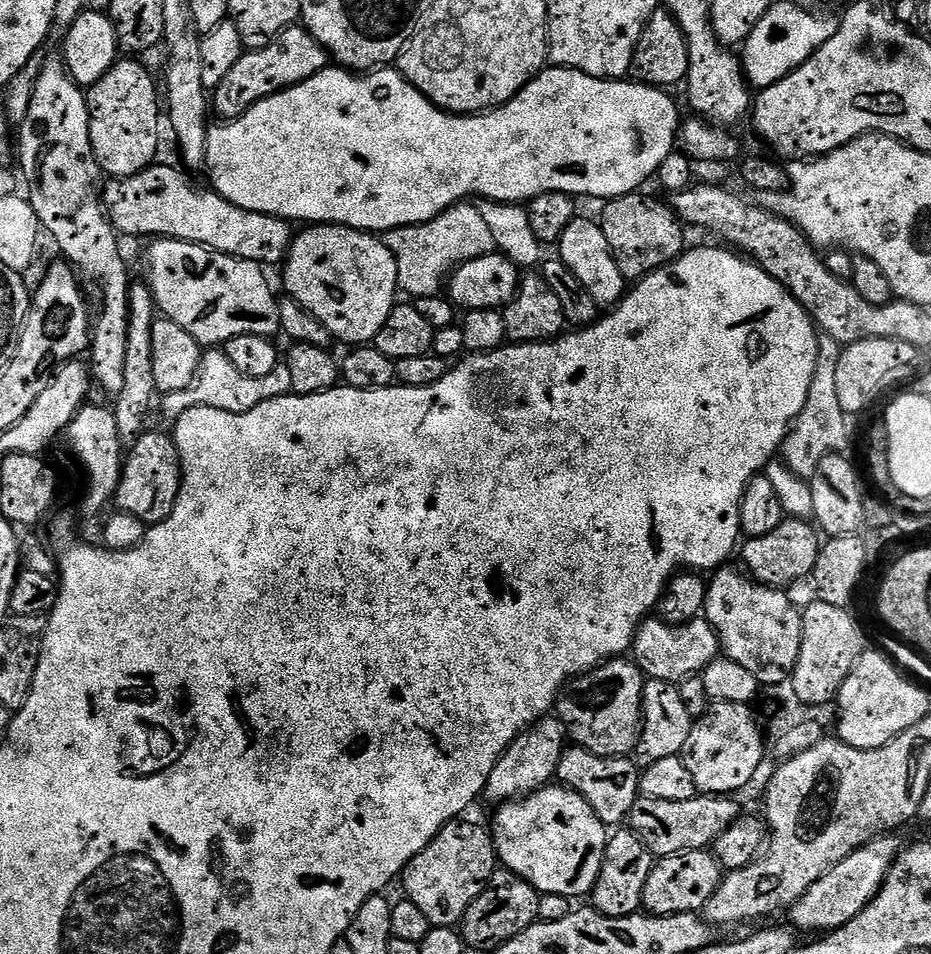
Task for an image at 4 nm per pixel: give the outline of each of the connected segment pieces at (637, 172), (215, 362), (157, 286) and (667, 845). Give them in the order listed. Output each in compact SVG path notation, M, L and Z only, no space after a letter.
M329 66L323 68L321 72L316 72L309 80L303 80L293 88L258 102L237 120L217 123L217 128L216 125L209 127L206 173L208 172L209 178L212 179L211 187L216 193L234 202L234 206L242 206L242 210L254 210L258 214L279 216L280 219L289 222L308 220L304 222L312 226L341 224L343 228L357 228L359 232L373 234L425 224L448 208L453 208L455 204L472 198L472 195L476 195L480 200L520 204L547 192L561 192L573 198L593 196L594 199L600 200L599 202L607 202L616 196L628 196L632 192L643 189L643 184L655 177L658 166L662 166L662 162L666 162L668 155L677 147L682 115L680 116L675 102L668 96L671 95L663 88L654 88L650 84L633 82L628 78L603 80L594 78L590 74L582 74L573 68L548 66L513 100L506 102L502 107L492 108L489 112L457 114L444 112L436 104L431 104L409 80L404 79L404 75L395 67L385 66L367 74L357 74L346 68Z
M208 350L200 357L200 373L196 381L186 390L167 393L166 400L175 410L186 408L213 408L214 410L226 410L227 412L249 412L267 400L273 400L279 396L286 396L292 392L290 382L290 370L287 363L281 362L276 369L266 378L254 378L250 374L242 374L230 358L226 358L223 350Z
M156 238L148 248L146 283L156 299L156 307L167 319L173 320L201 346L222 346L230 338L242 334L275 337L280 332L280 300L272 293L272 284L263 267L249 260L227 256L181 240Z
M697 794L686 802L662 802L662 798L641 795L632 807L630 827L632 831L639 834L642 842L656 858L679 852L708 850L742 814L742 808L739 808L732 800L735 799L731 795Z

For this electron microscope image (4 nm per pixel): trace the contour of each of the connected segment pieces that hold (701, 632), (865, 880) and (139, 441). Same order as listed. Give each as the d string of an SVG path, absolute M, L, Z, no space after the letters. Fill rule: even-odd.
M697 618L688 624L667 624L664 619L652 619L645 619L636 629L634 641L635 659L648 680L665 680L679 685L691 676L700 676L704 668L721 655L720 639L708 619Z
M892 834L877 836L869 844L863 844L861 848L854 850L854 854L842 858L842 862L834 866L834 870L818 878L818 882L814 882L814 886L810 886L810 890L806 890L806 894L802 894L802 898L798 898L798 902L792 904L791 927L816 932L812 934L827 934L857 916L876 897L890 866L902 850L902 844L894 837Z
M145 431L137 436L136 443L131 445L132 452L122 464L120 474L120 485L114 497L114 504L117 509L126 514L134 514L134 518L142 518L142 522L146 525L160 524L174 510L174 502L180 493L180 455L176 449L176 441L171 435L168 436L164 432Z

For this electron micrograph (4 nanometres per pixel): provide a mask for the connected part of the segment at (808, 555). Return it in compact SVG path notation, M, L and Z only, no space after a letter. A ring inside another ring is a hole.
M785 518L776 530L770 530L770 534L745 539L738 556L744 559L743 567L752 579L760 584L783 589L788 586L784 584L792 584L803 576L811 577L818 562L821 543L821 533L807 519Z

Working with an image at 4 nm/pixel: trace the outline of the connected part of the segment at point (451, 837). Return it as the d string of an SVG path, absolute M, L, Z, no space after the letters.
M468 819L450 821L430 842L430 846L426 846L422 854L404 867L402 873L403 895L412 900L422 914L426 914L434 928L456 928L464 919L466 910L470 910L470 902L482 894L492 875L498 871L493 833L485 825L484 829Z

